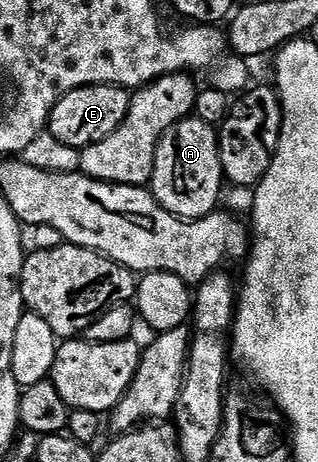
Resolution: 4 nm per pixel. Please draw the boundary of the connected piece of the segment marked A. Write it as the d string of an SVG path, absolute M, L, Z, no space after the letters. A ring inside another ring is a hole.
M187 118L174 125L162 141L158 143L156 158L154 159L154 177L150 180L149 187L154 197L158 200L168 214L179 216L182 220L199 220L209 212L219 207L218 199L222 196L222 163L220 162L220 150L218 149L218 134L215 125L197 118Z

